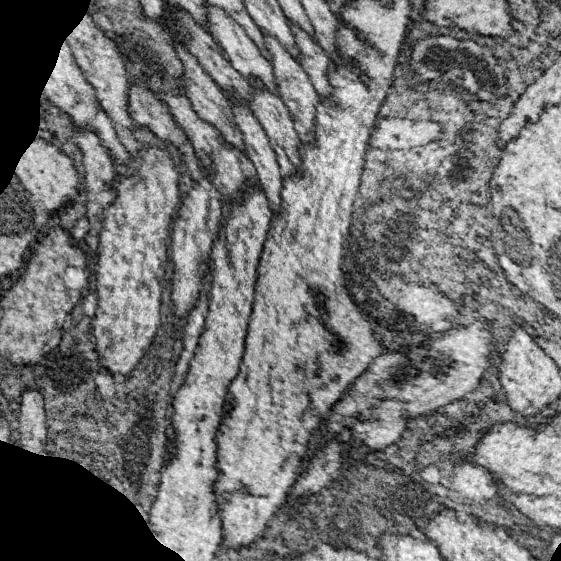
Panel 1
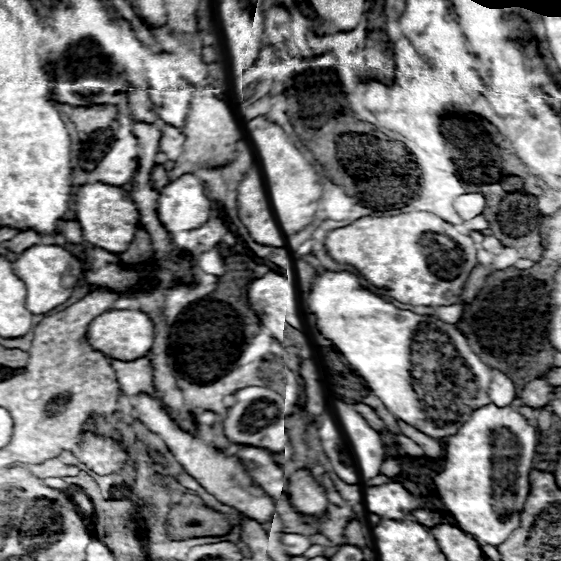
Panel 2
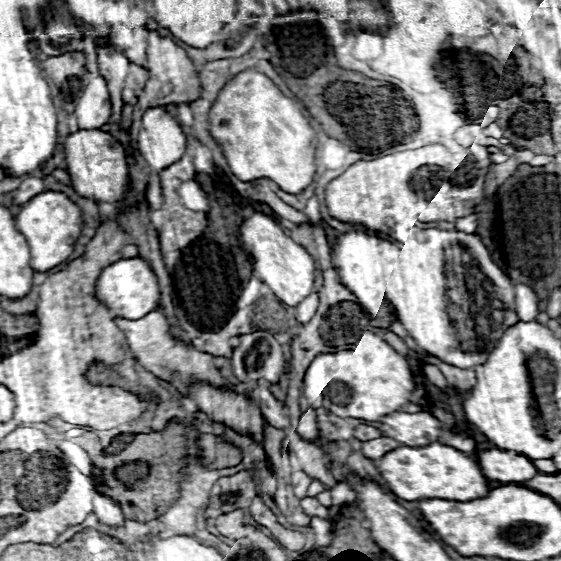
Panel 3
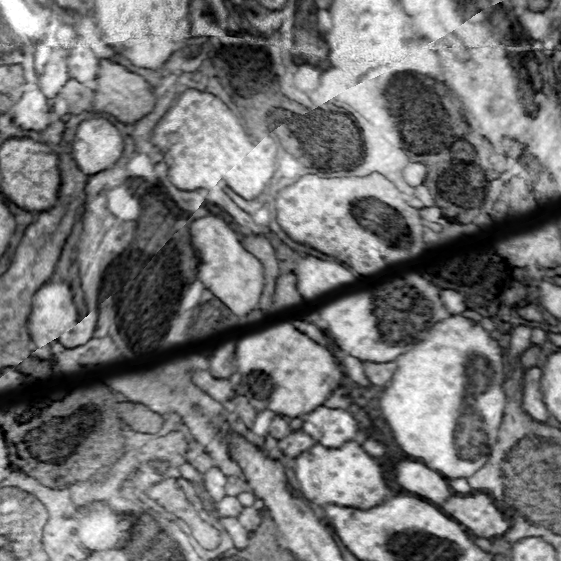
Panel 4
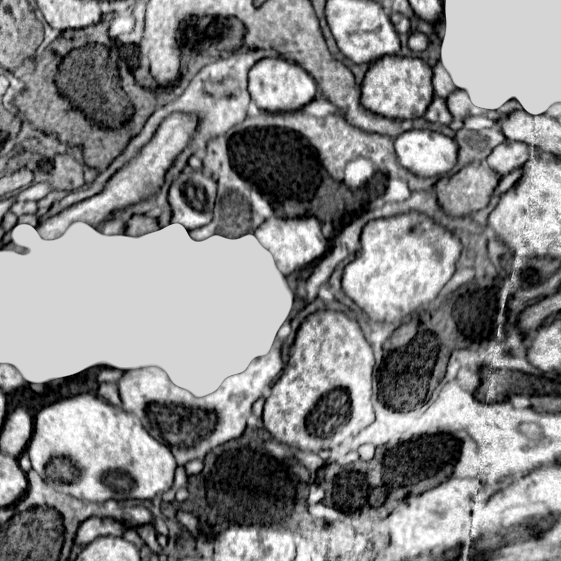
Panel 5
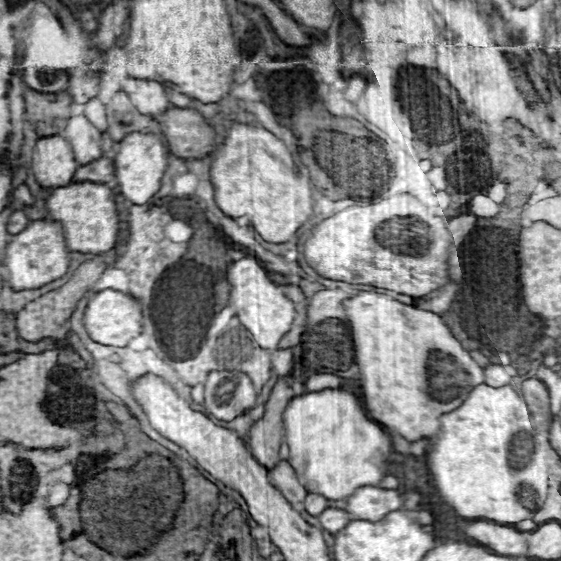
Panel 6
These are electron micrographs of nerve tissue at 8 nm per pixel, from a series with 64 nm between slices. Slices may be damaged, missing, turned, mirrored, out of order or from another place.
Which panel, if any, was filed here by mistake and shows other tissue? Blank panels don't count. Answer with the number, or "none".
1

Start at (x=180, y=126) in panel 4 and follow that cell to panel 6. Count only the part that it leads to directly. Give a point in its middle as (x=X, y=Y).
(x=255, y=177)

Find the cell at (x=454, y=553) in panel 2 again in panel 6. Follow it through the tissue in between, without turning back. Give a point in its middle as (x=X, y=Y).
(x=507, y=541)

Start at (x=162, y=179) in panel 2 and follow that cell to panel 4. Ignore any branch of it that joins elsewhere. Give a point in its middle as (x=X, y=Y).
(x=53, y=134)

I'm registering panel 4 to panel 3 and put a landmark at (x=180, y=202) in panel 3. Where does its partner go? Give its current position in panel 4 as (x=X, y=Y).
(x=108, y=211)

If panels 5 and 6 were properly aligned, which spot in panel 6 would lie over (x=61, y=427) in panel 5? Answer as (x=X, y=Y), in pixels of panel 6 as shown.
(x=471, y=490)

